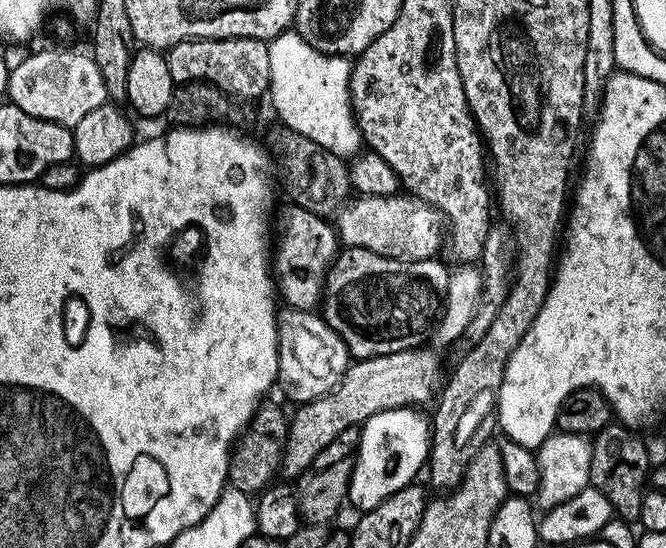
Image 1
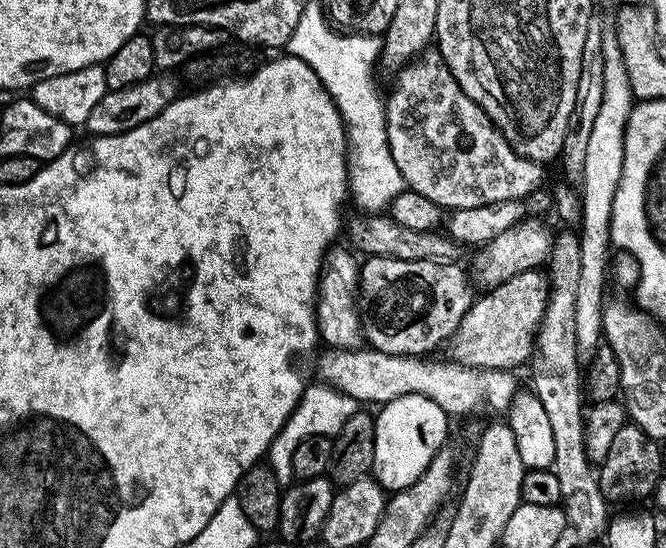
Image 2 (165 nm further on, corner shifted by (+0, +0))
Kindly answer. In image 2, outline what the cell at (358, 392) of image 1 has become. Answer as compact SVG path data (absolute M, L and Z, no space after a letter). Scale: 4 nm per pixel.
M543 271L514 274L502 286L487 289L473 299L466 318L452 335L451 359L467 368L499 368L516 370L519 364L527 365L536 347L536 332L548 301L547 275Z

